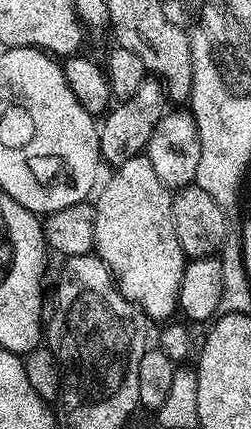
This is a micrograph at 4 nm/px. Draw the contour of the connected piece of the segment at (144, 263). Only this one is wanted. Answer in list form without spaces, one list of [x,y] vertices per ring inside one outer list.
[[[140,153],[132,160],[124,160],[106,182],[102,195],[96,198],[96,240],[95,249],[98,257],[106,261],[106,266],[114,273],[118,283],[118,291],[132,304],[142,309],[147,319],[169,319],[170,313],[178,310],[178,293],[180,280],[184,276],[184,268],[188,261],[185,252],[180,248],[180,240],[176,236],[176,228],[172,224],[171,191],[160,184],[160,176],[156,176],[156,168],[152,168],[145,153]]]

